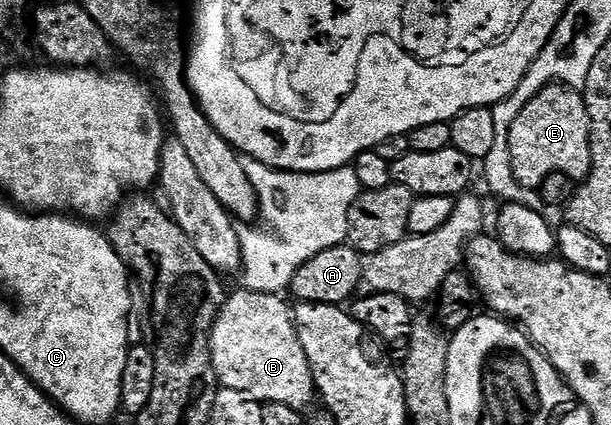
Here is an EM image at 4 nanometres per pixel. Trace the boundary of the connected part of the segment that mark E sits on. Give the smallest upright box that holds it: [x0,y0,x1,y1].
[509,83,593,190]

